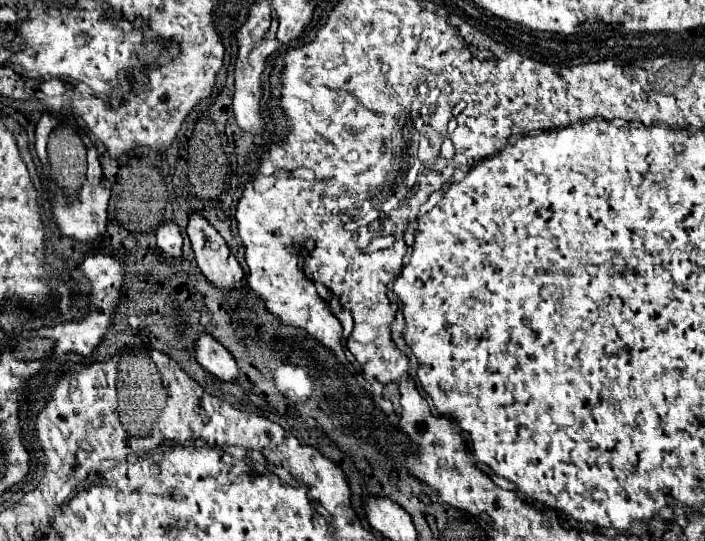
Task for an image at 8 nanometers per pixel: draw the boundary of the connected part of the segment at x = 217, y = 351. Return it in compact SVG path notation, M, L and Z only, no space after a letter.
M201 334L195 348L197 362L213 376L217 376L223 382L235 382L239 376L239 368L235 358L229 354L227 348L223 348L217 340L213 340L209 334Z

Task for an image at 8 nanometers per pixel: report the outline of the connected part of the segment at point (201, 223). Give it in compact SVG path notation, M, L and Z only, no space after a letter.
M191 212L187 236L191 240L197 266L217 288L231 290L241 284L243 270L237 258L231 254L221 234L201 216L201 212Z

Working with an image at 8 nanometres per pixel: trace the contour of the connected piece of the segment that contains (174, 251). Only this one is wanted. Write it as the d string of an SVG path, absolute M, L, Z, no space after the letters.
M165 222L157 230L157 248L163 250L167 256L179 256L183 246L181 230L175 222Z

